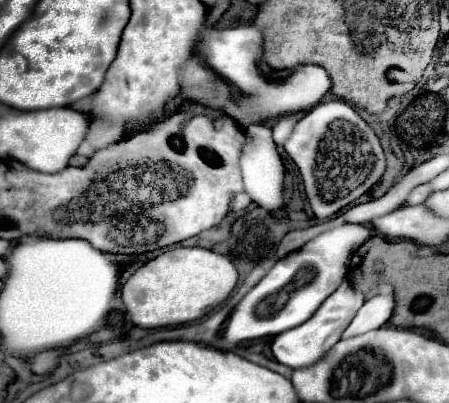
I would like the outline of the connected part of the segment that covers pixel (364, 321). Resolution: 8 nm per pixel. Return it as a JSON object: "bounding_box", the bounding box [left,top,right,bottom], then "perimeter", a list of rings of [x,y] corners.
{"bounding_box":[342,294,396,338],"perimeter":[[[376,294],[374,298],[366,300],[358,310],[358,314],[354,316],[354,320],[350,322],[350,326],[344,330],[342,338],[350,338],[382,328],[390,320],[394,306],[396,306],[394,294]]]}

